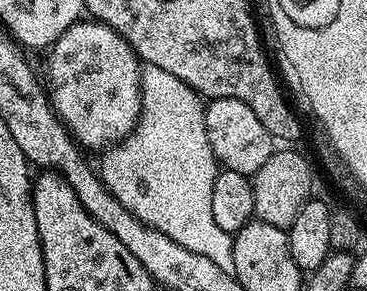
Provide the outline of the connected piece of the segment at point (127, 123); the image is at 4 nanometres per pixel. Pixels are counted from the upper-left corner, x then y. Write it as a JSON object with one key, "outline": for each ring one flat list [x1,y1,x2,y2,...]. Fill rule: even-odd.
{"outline":[[80,21,65,29,48,51,45,91,71,138,96,153,126,139,141,113,141,60,125,37,104,23]]}

